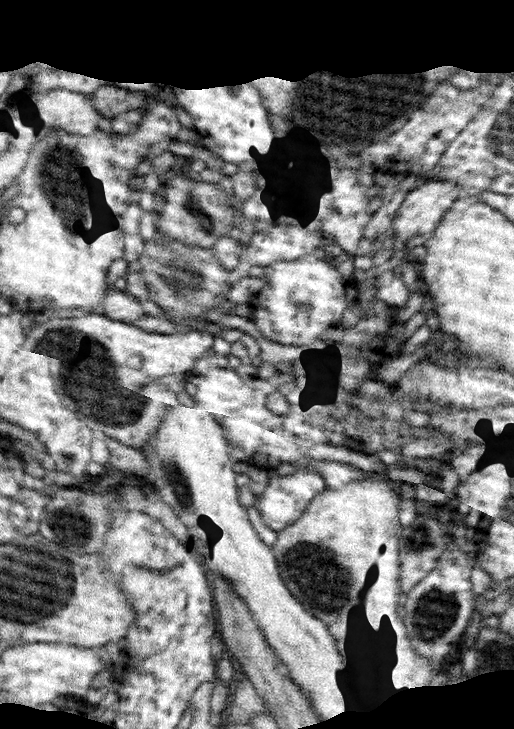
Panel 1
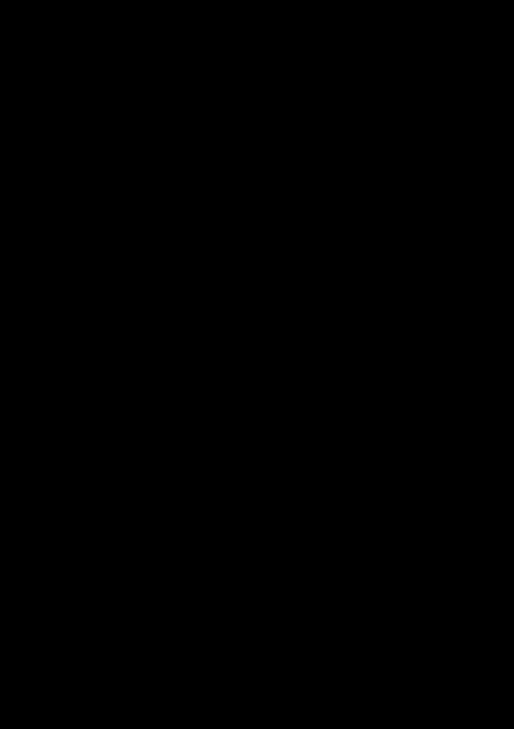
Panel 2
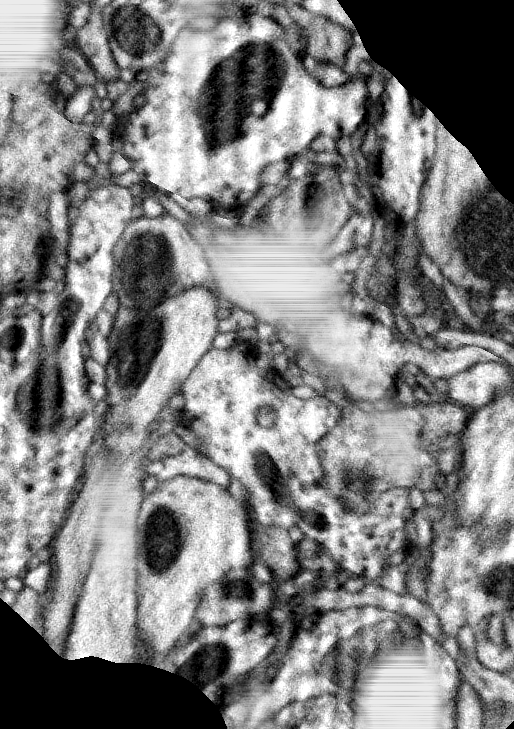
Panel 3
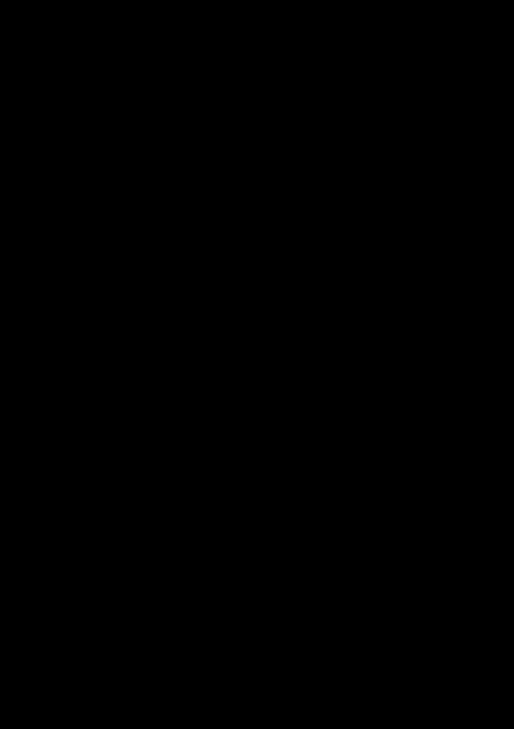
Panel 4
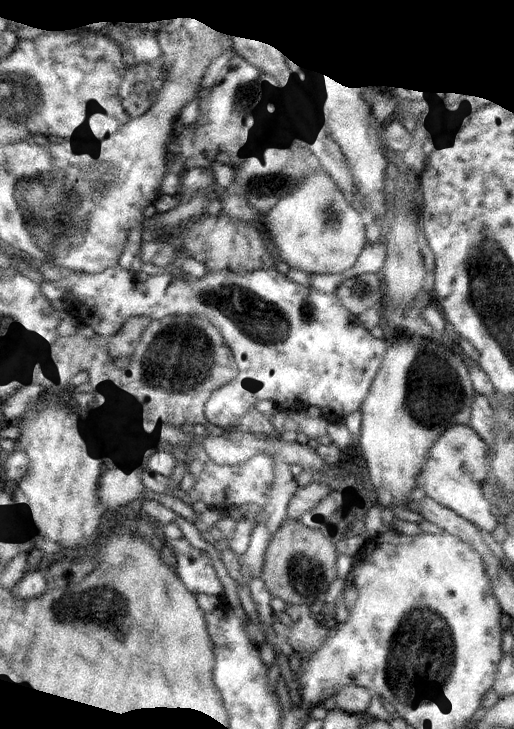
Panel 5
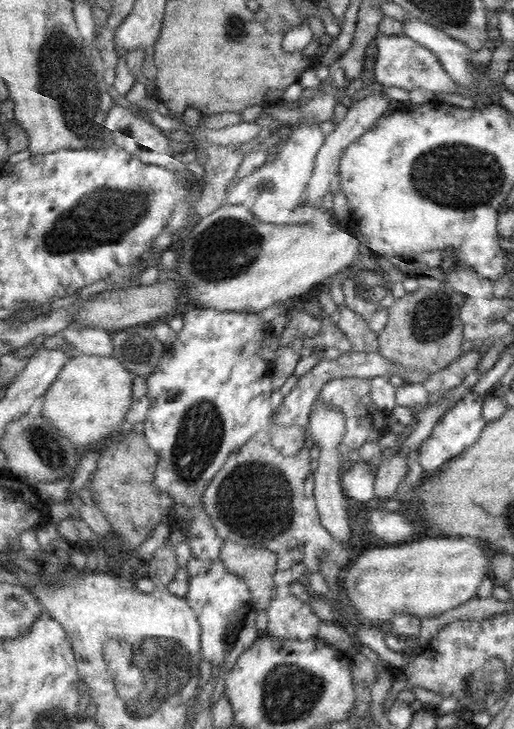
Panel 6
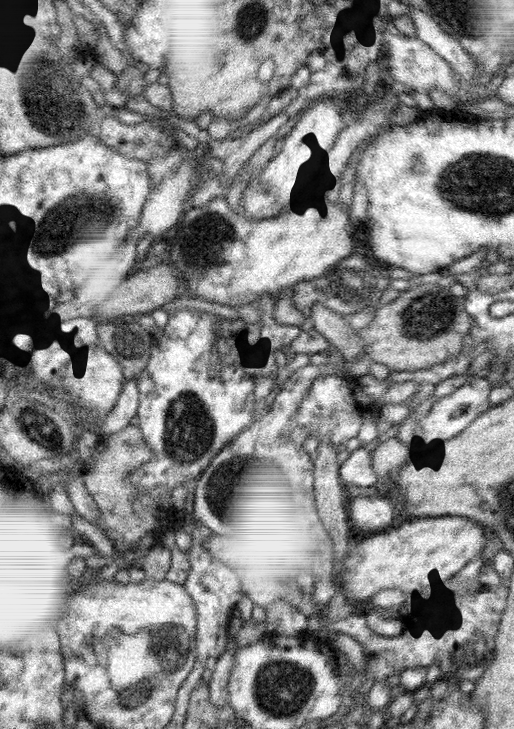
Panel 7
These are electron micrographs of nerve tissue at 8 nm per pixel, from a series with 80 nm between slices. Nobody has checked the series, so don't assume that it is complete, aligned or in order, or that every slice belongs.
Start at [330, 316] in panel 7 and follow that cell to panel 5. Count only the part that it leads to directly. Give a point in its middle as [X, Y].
[304, 500]

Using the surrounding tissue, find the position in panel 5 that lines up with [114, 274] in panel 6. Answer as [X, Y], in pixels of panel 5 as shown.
[439, 286]

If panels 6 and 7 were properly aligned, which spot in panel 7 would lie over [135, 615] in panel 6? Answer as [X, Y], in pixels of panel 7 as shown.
[129, 606]

